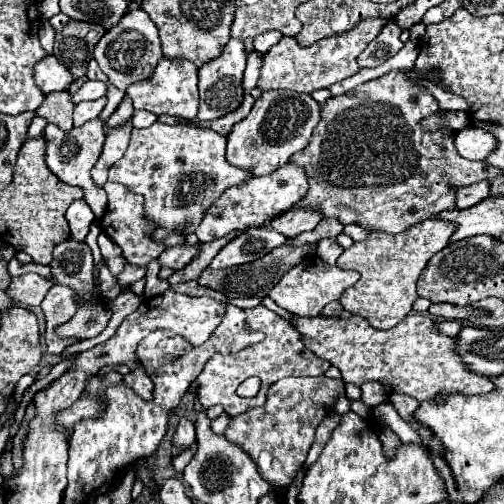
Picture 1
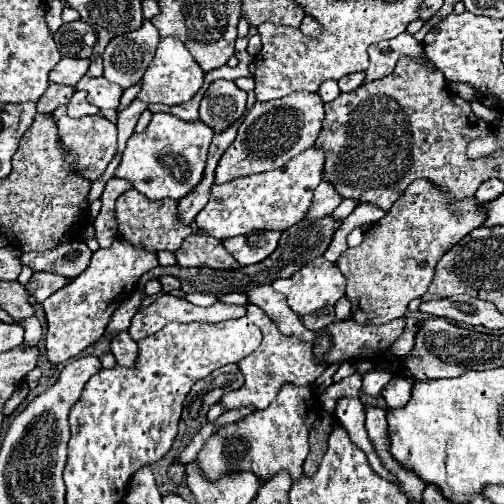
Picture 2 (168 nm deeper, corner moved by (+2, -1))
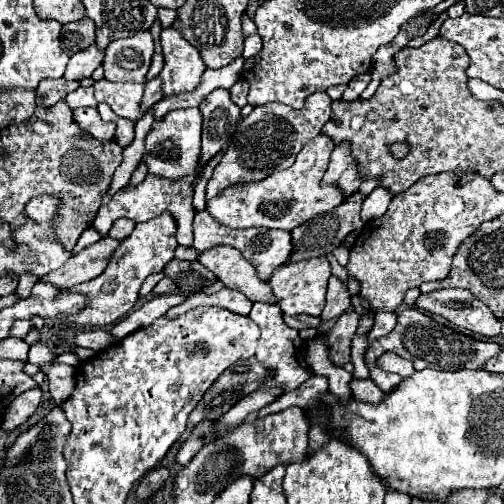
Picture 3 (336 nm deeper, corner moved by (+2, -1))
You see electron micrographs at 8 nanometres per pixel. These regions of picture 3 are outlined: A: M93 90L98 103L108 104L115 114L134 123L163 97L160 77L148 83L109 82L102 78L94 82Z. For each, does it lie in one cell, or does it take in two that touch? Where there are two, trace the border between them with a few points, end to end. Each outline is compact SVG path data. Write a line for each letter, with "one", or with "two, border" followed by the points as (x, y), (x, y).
A: two, border (145, 83), (139, 102), (140, 107), (144, 111)

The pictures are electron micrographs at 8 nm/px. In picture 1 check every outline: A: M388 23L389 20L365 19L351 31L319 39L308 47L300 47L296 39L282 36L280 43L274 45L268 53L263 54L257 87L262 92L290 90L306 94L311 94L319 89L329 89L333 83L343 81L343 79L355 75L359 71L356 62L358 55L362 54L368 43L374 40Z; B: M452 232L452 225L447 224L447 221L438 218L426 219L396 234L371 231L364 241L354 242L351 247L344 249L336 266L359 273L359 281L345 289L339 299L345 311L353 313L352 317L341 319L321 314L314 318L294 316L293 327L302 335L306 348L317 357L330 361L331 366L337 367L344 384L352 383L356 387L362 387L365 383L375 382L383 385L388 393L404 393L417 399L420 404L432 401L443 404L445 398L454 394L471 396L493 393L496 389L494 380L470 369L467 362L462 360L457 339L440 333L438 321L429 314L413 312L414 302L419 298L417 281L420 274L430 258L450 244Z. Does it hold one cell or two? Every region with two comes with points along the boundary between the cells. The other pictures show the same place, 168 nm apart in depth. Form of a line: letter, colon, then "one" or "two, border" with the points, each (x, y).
A: one
B: two, border (412, 312), (404, 316), (394, 326), (384, 329), (375, 328), (360, 315), (352, 314)

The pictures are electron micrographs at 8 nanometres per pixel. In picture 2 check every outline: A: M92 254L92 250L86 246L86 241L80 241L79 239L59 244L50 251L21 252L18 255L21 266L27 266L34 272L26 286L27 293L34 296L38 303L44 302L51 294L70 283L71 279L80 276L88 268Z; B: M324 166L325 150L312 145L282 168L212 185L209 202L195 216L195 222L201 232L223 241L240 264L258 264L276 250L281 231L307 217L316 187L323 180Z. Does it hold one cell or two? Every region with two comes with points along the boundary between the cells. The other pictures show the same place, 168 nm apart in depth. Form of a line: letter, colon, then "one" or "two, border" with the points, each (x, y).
A: two, border (34, 273), (36, 271), (54, 272), (70, 279)
B: two, border (279, 232), (271, 229), (256, 229), (247, 233), (225, 237), (222, 240)

